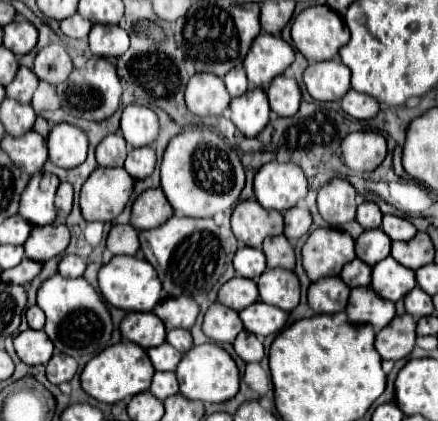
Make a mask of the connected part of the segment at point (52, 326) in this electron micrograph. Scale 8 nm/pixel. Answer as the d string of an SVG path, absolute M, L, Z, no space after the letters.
M56 273L54 277L46 279L38 289L38 307L46 313L44 331L54 343L56 351L80 359L82 355L98 355L108 347L112 335L112 319L108 307L84 277L66 279Z

